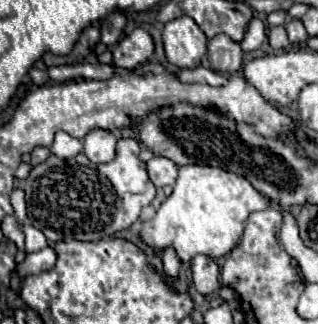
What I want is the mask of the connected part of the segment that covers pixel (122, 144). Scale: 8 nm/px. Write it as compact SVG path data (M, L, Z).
M120 138L116 158L110 164L92 164L84 154L70 160L62 160L54 154L48 156L48 160L34 166L30 176L22 182L30 224L42 230L50 242L66 238L92 242L130 228L156 194L146 164L138 154L138 140Z

